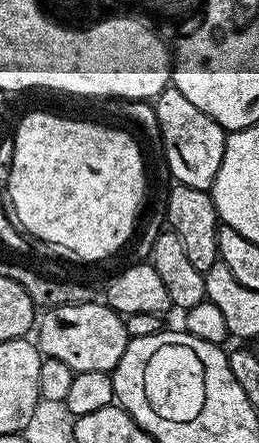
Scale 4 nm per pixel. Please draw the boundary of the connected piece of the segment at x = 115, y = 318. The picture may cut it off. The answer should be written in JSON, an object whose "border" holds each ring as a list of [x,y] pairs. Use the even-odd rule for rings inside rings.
{"border":[[[104,301],[50,307],[40,316],[35,327],[35,342],[42,356],[63,361],[63,365],[67,365],[75,373],[78,371],[112,373],[119,365],[129,340],[123,316],[118,311],[112,311]]]}

